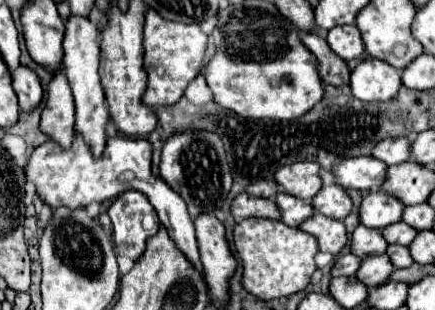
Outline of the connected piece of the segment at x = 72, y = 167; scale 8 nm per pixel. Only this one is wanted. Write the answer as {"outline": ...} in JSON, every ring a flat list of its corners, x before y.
{"outline":[[75,135,75,143,71,151,63,151,57,143,47,141,33,151,25,177,27,181,35,185,41,201,49,205,51,209,57,209,57,207,79,209,91,203,103,203,129,189,145,193,151,205,157,209,161,225,167,229,171,239,181,247,181,251,185,251,185,255,201,271,193,219,187,213,185,201,161,177,151,173,151,143,149,141,131,139,131,137,109,137,105,153,99,159,93,159,89,147,83,143,83,139,79,139,79,135]]}

